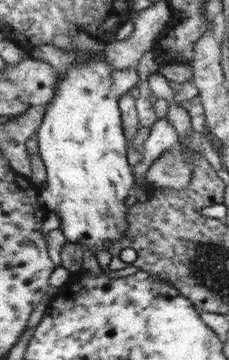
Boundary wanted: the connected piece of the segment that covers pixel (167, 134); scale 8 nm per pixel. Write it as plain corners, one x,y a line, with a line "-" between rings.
165,117
157,120
151,127
149,137
141,146
142,160
134,166
132,173
136,180
136,185
145,190
147,170
167,149
178,142
178,132
171,126

